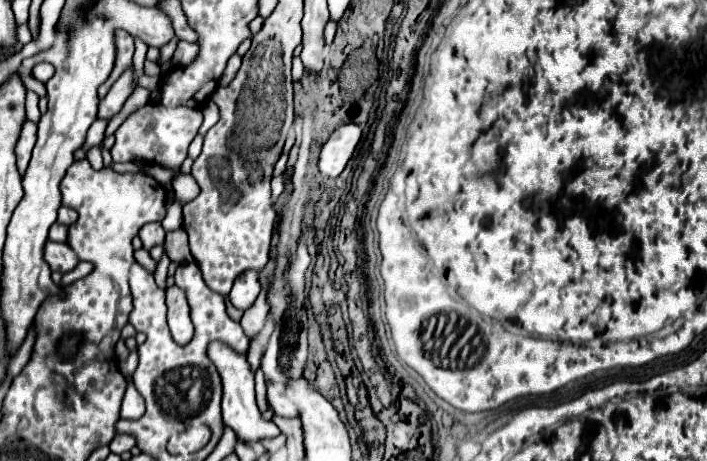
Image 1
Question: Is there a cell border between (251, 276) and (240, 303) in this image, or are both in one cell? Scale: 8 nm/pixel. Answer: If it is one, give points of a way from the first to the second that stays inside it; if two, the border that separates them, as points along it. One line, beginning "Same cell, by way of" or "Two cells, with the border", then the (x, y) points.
Same cell, by way of (248, 297)

